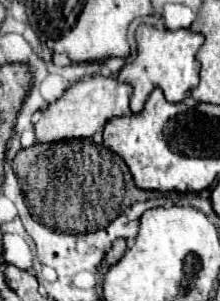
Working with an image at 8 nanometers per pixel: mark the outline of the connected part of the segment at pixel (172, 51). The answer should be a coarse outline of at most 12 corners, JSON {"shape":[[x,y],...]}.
{"shape":[[140,24],[138,56],[118,80],[142,112],[160,88],[182,102],[198,84],[202,34]]}

